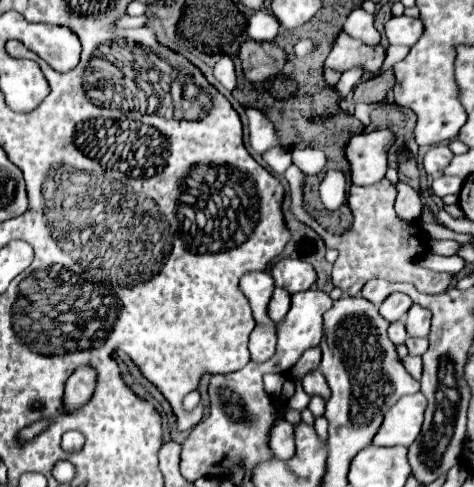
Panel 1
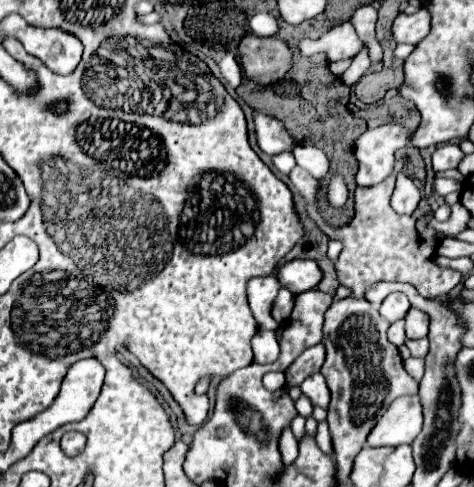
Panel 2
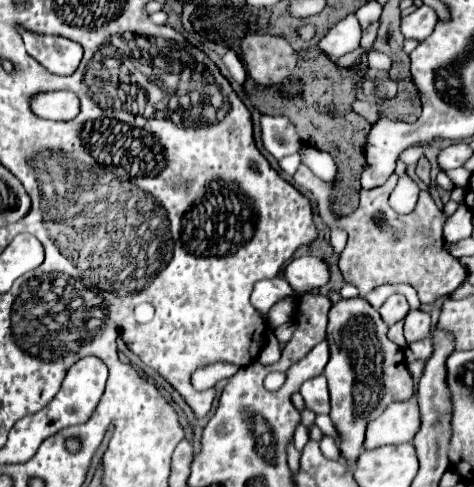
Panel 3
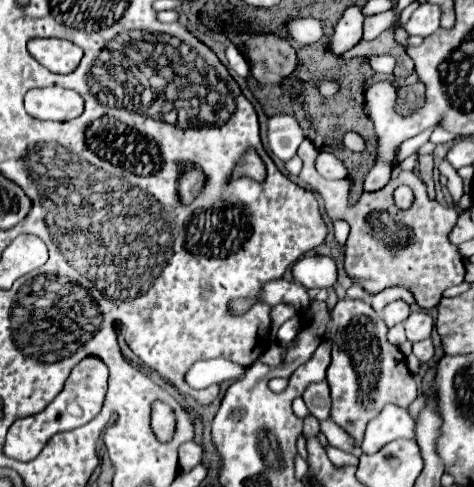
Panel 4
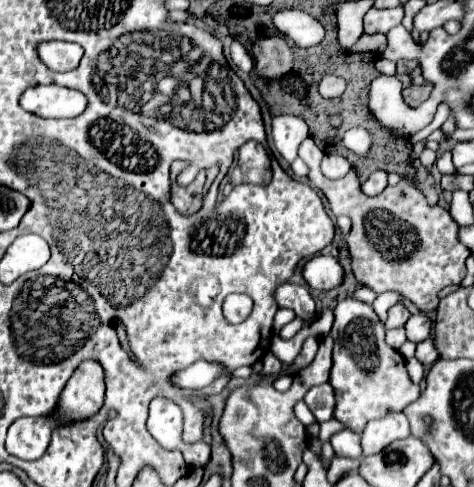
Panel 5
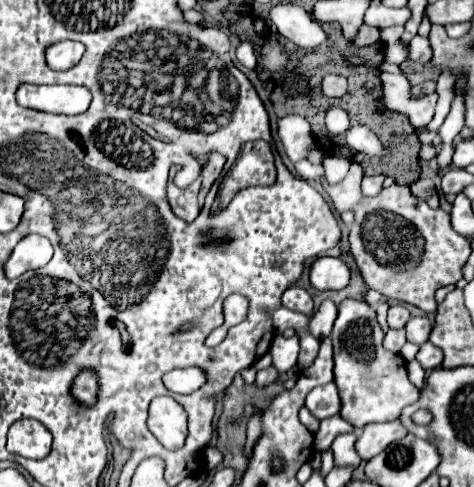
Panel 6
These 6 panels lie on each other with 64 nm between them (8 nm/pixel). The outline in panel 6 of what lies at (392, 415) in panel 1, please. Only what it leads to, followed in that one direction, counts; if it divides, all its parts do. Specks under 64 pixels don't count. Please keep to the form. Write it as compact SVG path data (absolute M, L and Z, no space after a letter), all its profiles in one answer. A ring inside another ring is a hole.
M392 420L392 422L372 422L362 428L362 434L356 442L356 450L362 456L362 460L370 460L372 456L380 454L388 444L394 440L400 440L408 434L404 428L402 420Z

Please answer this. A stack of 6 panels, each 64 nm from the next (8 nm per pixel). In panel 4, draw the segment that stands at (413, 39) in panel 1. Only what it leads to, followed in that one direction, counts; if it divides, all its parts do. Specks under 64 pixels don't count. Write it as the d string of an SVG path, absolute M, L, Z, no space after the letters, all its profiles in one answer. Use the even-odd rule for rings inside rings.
M422 4L412 18L404 24L404 30L410 36L430 36L432 32L436 32L440 26L440 8L434 4Z

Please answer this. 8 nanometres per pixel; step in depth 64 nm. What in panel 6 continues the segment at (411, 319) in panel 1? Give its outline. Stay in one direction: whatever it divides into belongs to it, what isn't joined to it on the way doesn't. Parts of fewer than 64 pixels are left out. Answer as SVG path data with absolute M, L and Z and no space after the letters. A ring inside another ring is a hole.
M416 316L416 318L408 320L408 324L404 326L404 330L406 330L408 342L420 346L420 344L424 344L428 340L432 324L430 324L430 320L426 316Z

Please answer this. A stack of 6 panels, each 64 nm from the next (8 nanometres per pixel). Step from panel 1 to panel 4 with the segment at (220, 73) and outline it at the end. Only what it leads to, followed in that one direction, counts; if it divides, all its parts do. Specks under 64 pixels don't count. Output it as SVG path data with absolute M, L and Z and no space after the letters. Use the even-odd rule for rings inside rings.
M230 44L230 46L226 48L226 60L228 60L228 70L230 70L234 76L238 76L238 78L246 78L246 76L248 76L250 64L248 64L248 60L244 58L244 54L242 54L234 44Z

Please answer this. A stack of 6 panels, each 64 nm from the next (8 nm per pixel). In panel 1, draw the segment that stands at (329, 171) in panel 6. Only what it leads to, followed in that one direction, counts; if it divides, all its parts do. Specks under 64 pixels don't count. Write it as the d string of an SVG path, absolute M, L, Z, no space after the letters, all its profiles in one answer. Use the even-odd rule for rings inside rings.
M296 148L292 150L292 158L294 164L308 176L312 174L320 174L326 166L326 156L322 150L312 150L312 148Z

